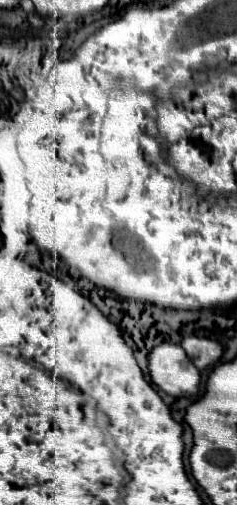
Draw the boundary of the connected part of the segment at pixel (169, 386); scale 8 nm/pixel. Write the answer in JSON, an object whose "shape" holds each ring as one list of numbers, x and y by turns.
{"shape":[[162,343,148,357,152,383,168,395,188,397,198,391,200,371,186,357,186,351,176,343]]}

